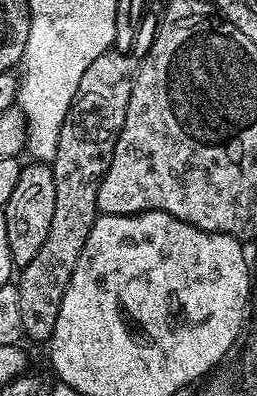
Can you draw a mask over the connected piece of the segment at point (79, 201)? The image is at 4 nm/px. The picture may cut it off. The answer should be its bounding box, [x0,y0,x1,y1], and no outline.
[16,51,136,342]

